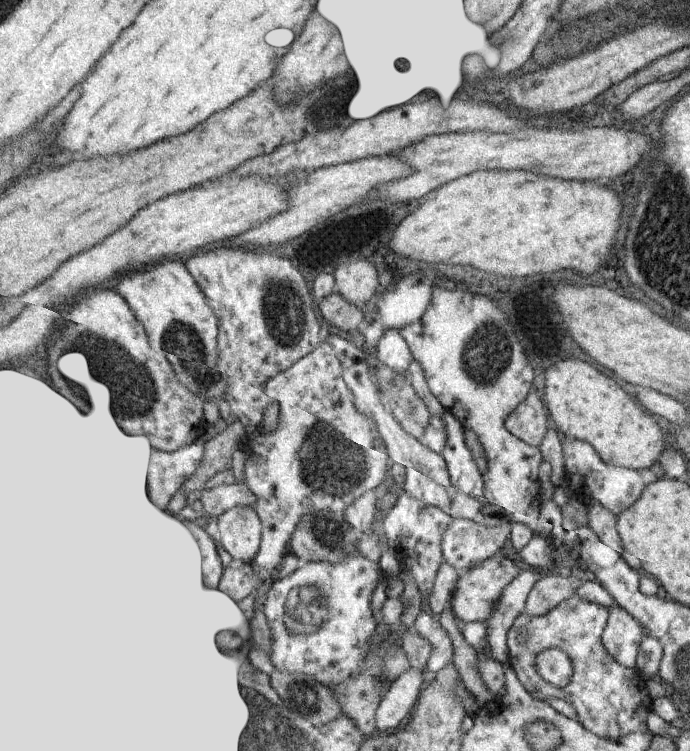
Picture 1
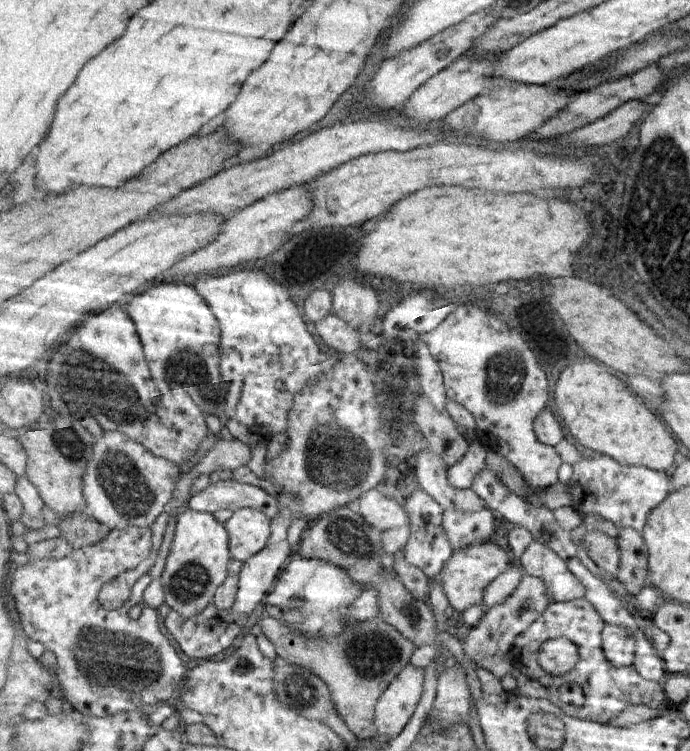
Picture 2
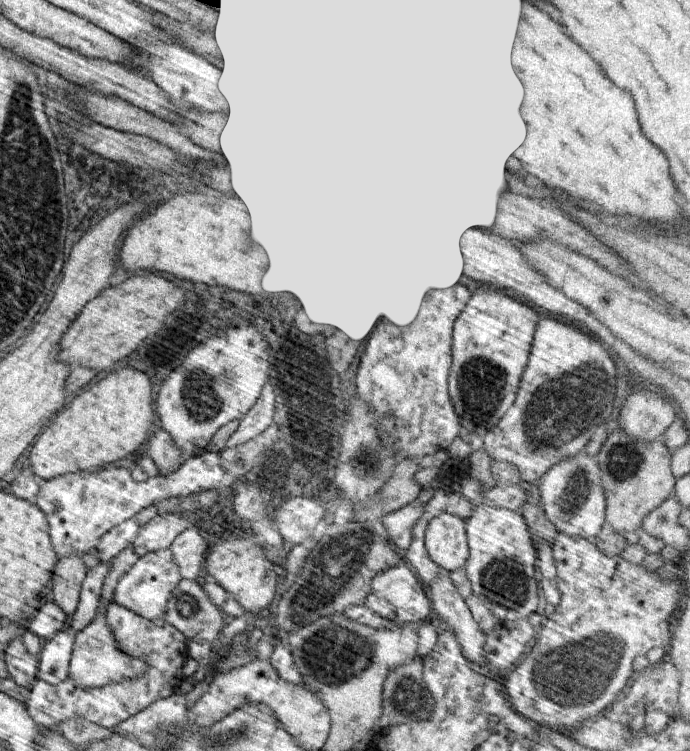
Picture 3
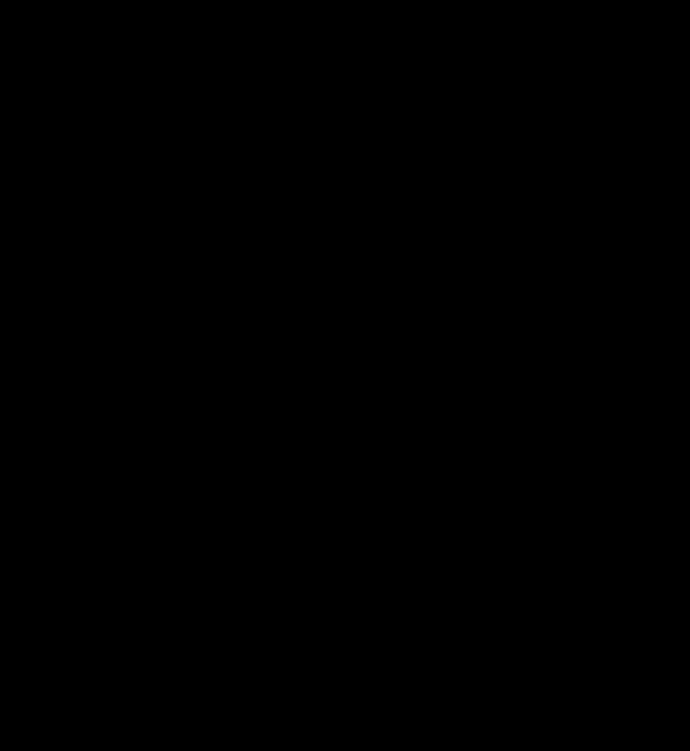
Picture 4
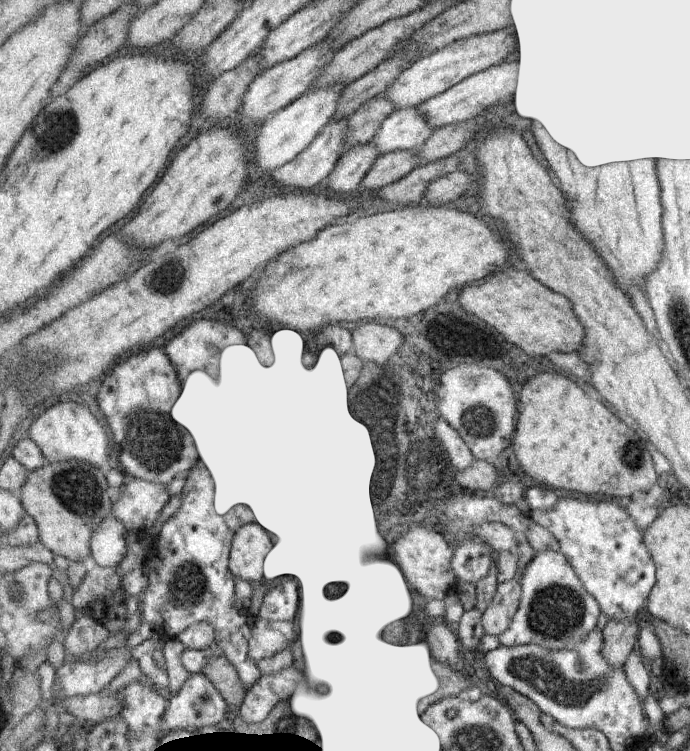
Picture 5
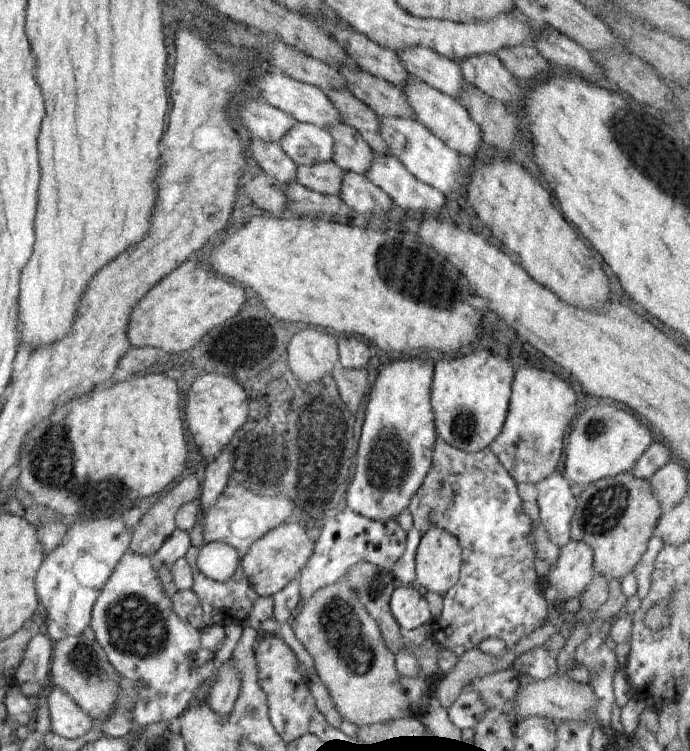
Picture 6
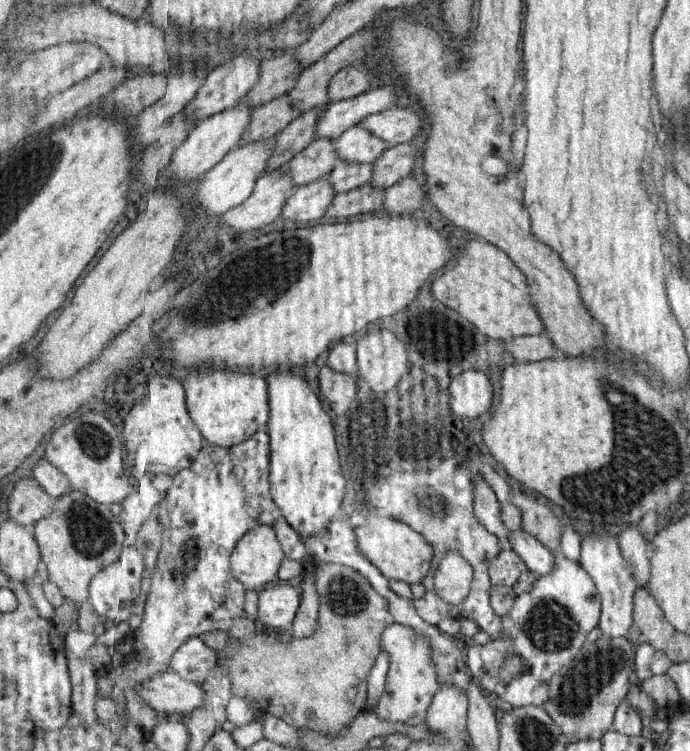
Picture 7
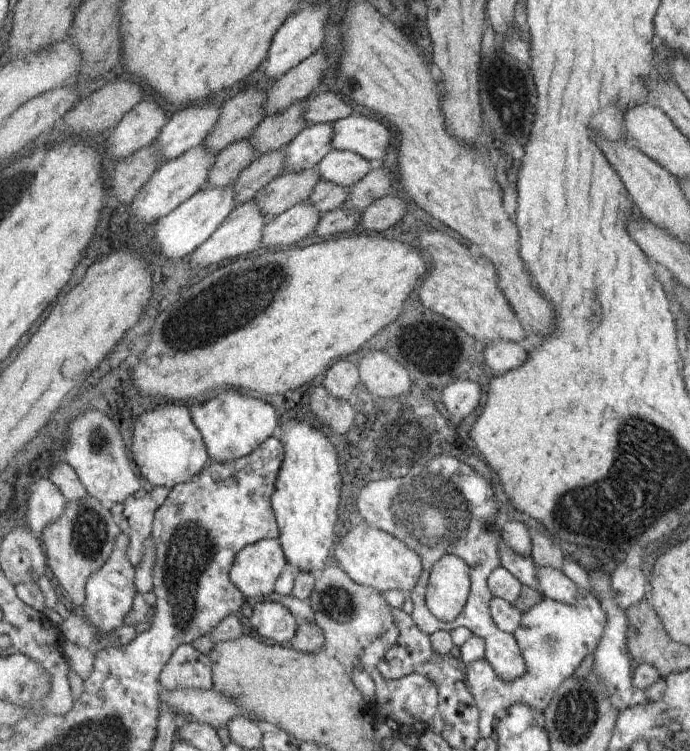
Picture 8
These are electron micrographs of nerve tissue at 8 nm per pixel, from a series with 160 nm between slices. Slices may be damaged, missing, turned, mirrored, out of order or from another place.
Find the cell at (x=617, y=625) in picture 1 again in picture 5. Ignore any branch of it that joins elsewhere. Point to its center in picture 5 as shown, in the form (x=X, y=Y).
(x=580, y=690)

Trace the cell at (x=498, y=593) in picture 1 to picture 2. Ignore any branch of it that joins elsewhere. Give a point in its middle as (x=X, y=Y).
(x=466, y=577)

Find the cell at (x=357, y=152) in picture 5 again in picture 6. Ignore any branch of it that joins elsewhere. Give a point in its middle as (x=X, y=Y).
(x=362, y=198)

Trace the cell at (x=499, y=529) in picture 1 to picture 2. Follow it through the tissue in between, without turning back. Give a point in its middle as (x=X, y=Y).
(x=462, y=528)

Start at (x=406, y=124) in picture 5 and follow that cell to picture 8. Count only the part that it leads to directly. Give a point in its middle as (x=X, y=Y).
(x=344, y=168)

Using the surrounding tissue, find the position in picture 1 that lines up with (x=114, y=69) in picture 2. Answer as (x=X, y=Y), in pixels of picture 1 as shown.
(x=117, y=63)

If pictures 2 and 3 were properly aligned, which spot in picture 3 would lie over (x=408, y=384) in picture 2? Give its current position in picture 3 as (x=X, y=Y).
(x=292, y=387)

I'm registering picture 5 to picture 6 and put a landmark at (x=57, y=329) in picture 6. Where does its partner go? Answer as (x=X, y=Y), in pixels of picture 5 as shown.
(x=632, y=329)

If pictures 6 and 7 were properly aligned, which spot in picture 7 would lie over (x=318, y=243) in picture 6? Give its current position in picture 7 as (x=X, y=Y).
(x=372, y=234)

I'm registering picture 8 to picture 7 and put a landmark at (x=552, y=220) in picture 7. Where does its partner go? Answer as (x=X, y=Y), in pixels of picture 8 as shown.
(x=551, y=229)

